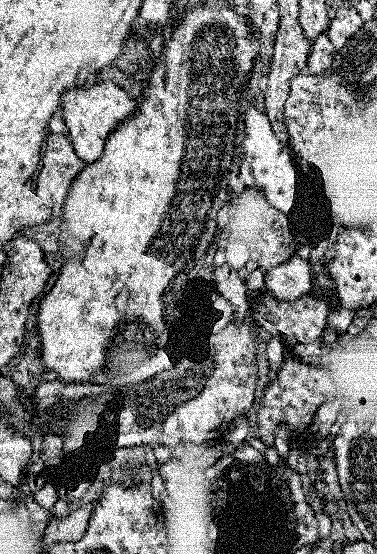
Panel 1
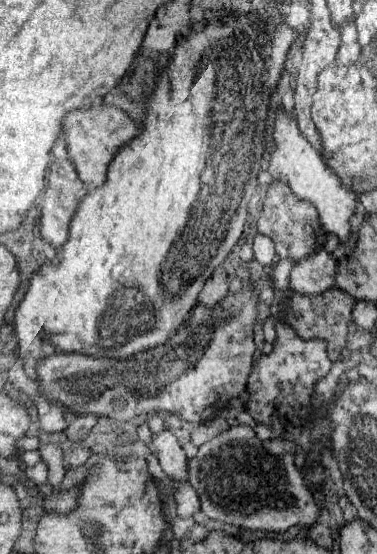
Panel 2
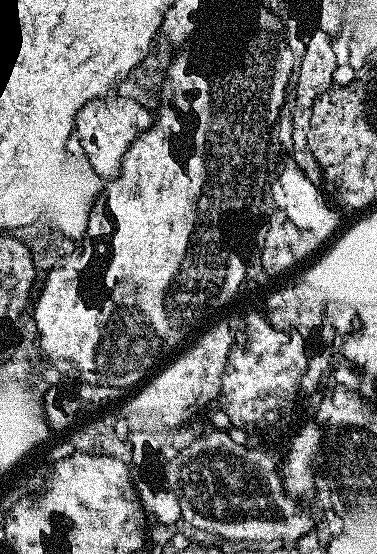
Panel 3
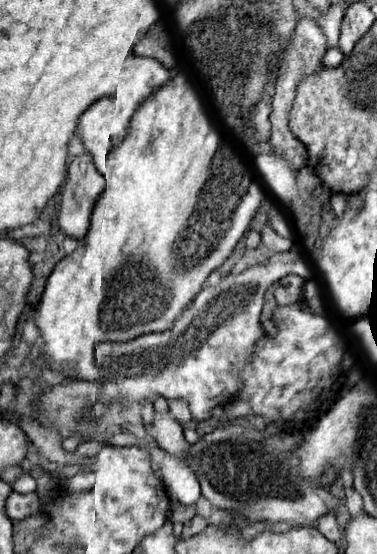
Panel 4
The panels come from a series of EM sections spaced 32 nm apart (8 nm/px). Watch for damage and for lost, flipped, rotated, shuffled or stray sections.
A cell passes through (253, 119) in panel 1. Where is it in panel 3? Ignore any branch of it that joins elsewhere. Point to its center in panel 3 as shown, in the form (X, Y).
(295, 194)

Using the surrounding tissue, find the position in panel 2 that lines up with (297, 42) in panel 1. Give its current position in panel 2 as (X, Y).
(324, 35)

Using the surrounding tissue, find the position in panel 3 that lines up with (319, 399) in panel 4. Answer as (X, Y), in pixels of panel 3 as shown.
(289, 420)

